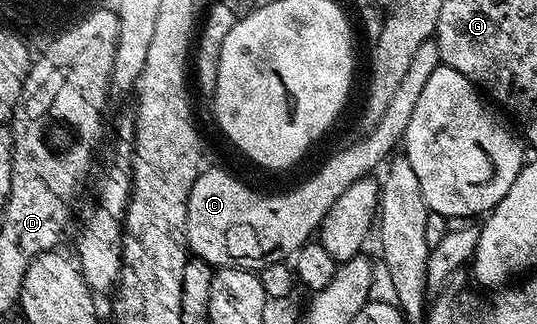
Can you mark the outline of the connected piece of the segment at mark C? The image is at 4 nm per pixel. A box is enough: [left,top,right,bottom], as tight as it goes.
[185,38,441,272]

